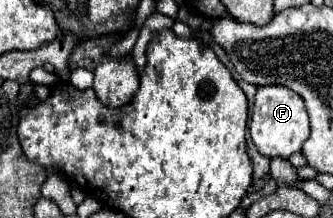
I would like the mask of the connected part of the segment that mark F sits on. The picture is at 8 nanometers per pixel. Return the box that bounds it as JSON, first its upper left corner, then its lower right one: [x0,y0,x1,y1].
[249,86,309,160]

